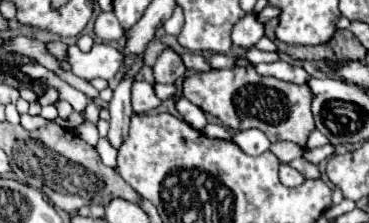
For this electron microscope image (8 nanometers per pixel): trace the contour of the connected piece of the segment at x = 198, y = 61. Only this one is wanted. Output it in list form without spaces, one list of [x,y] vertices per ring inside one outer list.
[[[187,52],[187,54],[181,54],[181,58],[183,58],[187,70],[195,70],[195,72],[207,72],[207,70],[211,70],[203,54],[189,54]]]

